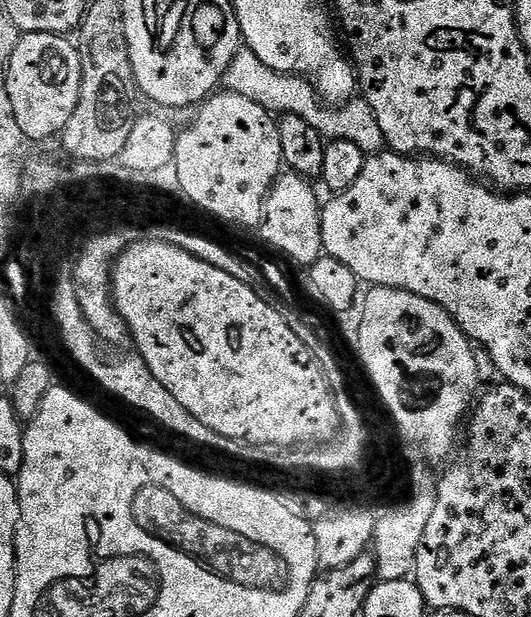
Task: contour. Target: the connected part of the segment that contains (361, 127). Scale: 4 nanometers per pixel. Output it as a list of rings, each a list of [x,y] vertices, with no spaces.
[[[247,46],[241,47],[236,52],[236,56],[224,72],[220,84],[225,91],[250,98],[251,101],[257,102],[270,113],[305,119],[310,126],[328,140],[354,142],[354,146],[358,146],[358,150],[362,150],[365,154],[385,151],[384,135],[382,130],[378,130],[378,118],[374,114],[374,110],[370,110],[367,100],[353,98],[340,107],[325,105],[311,81],[301,76],[294,76],[292,73],[271,70],[270,66],[266,66]]]

